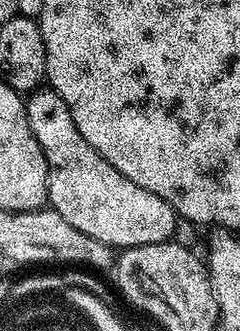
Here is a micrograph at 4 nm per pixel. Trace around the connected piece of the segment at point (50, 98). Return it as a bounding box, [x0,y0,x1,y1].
[25,87,176,251]

